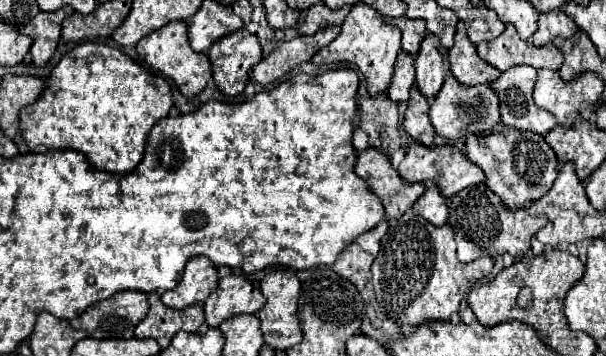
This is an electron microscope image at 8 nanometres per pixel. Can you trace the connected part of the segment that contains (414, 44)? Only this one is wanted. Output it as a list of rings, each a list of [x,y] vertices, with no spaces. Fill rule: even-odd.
[[[398,16],[398,18],[386,18],[388,24],[394,24],[396,28],[400,28],[402,32],[402,50],[408,54],[416,54],[420,48],[422,38],[426,36],[426,24],[420,20],[412,20],[406,16]]]

